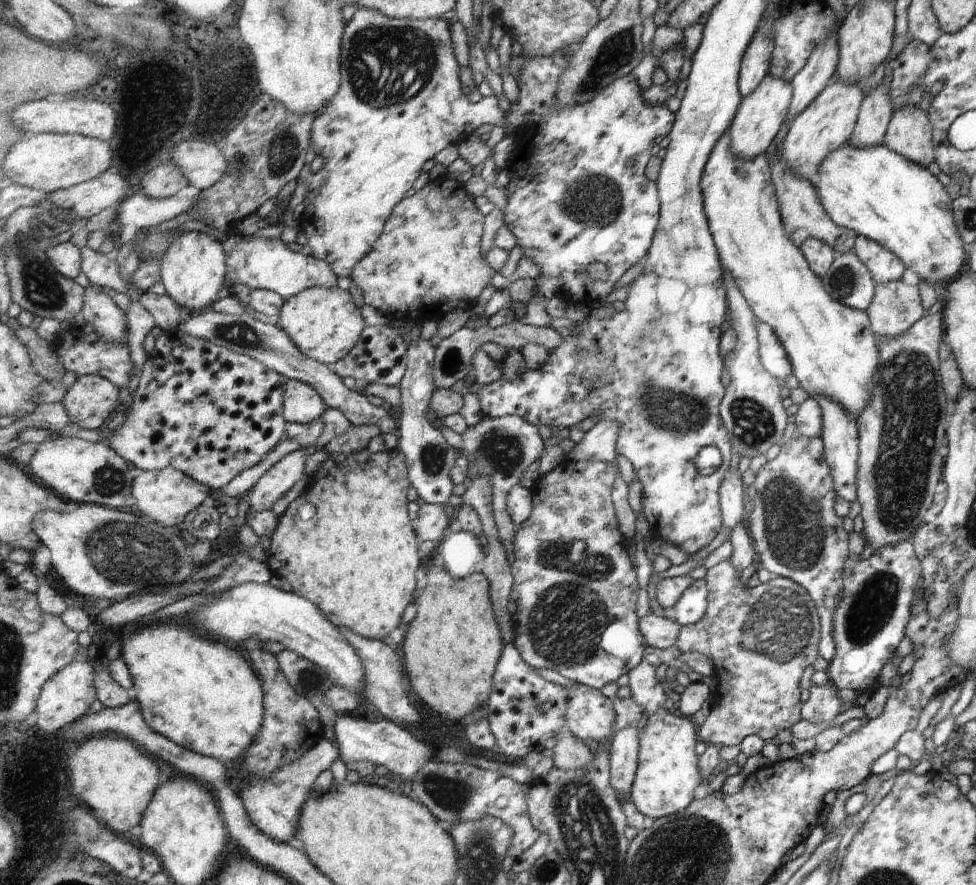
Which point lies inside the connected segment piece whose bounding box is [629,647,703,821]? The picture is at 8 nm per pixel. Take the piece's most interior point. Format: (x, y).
(669, 775)

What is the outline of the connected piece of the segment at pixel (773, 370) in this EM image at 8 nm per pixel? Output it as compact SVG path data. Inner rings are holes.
M757 318L757 338L760 361L764 369L776 379L785 380L793 374L793 367L775 333Z

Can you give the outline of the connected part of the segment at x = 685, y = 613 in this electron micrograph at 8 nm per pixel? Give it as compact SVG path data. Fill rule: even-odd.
M702 571L695 584L684 594L680 603L673 610L673 617L682 626L698 624L708 610L709 588Z

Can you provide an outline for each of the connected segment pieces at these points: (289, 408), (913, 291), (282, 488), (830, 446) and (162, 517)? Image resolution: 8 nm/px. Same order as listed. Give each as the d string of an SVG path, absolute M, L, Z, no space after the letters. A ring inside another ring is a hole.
M290 379L285 387L285 418L300 425L314 425L323 421L330 406L306 382Z
M898 280L876 286L873 302L866 314L875 335L882 339L888 339L905 334L925 316L924 312L918 286L908 286L902 280Z
M299 449L276 464L253 489L249 512L273 510L306 476L308 452Z
M814 397L818 405L822 408L823 428L821 442L825 449L825 460L830 470L830 477L834 482L834 489L837 496L846 502L856 502L857 496L857 471L858 471L858 454L859 441L857 422L852 419L846 410L843 410L836 402L822 398Z
M173 467L160 471L139 471L133 485L136 508L149 519L166 527L181 527L190 515L203 508L202 504L214 493L207 485Z

